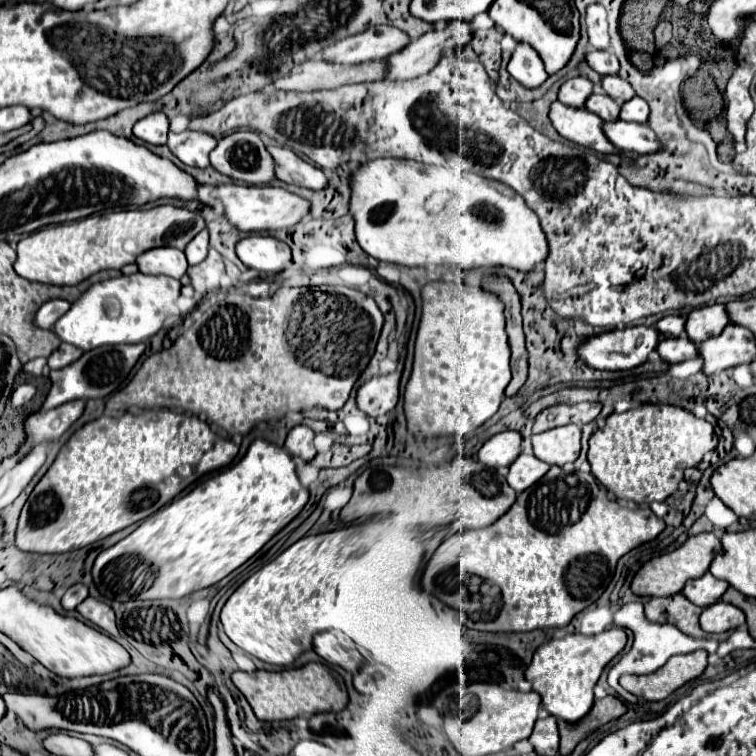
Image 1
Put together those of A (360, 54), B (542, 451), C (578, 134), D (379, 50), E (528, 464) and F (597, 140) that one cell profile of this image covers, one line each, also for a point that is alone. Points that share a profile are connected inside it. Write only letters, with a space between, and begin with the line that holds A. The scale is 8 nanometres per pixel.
A D
B
C F
E

